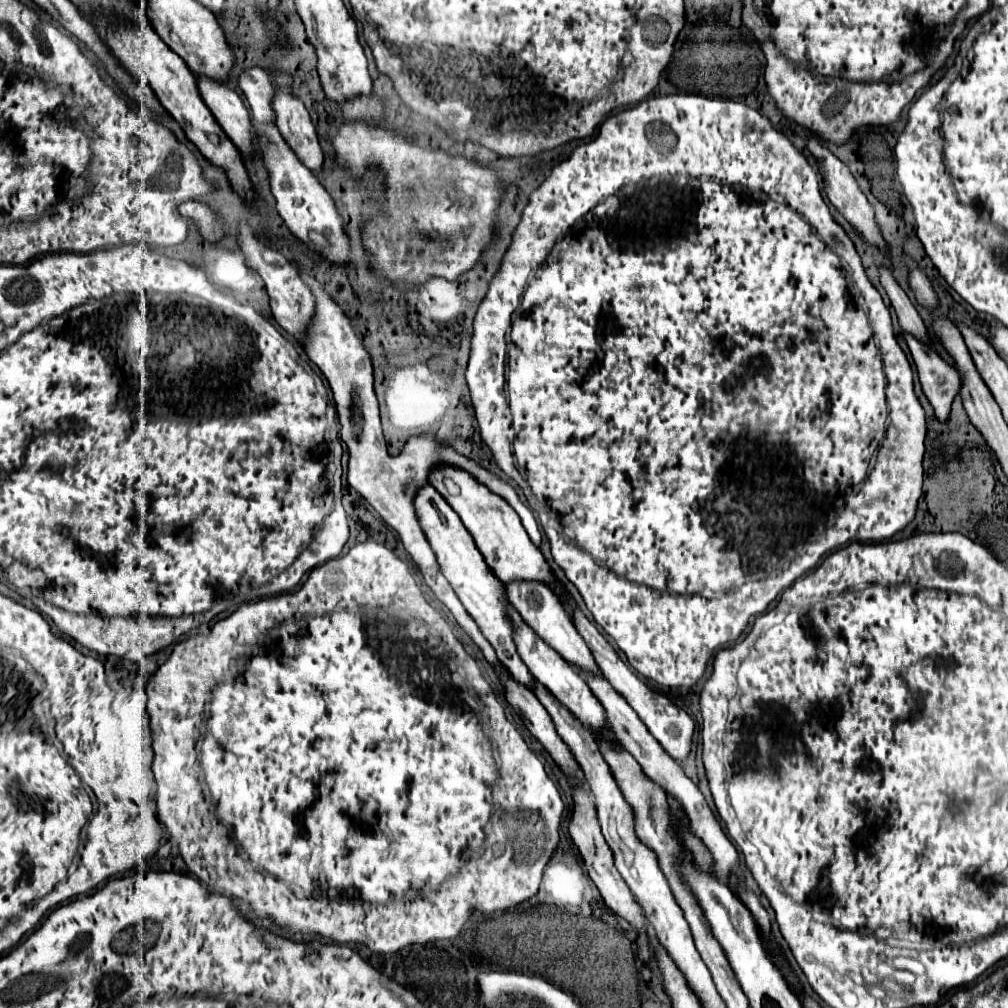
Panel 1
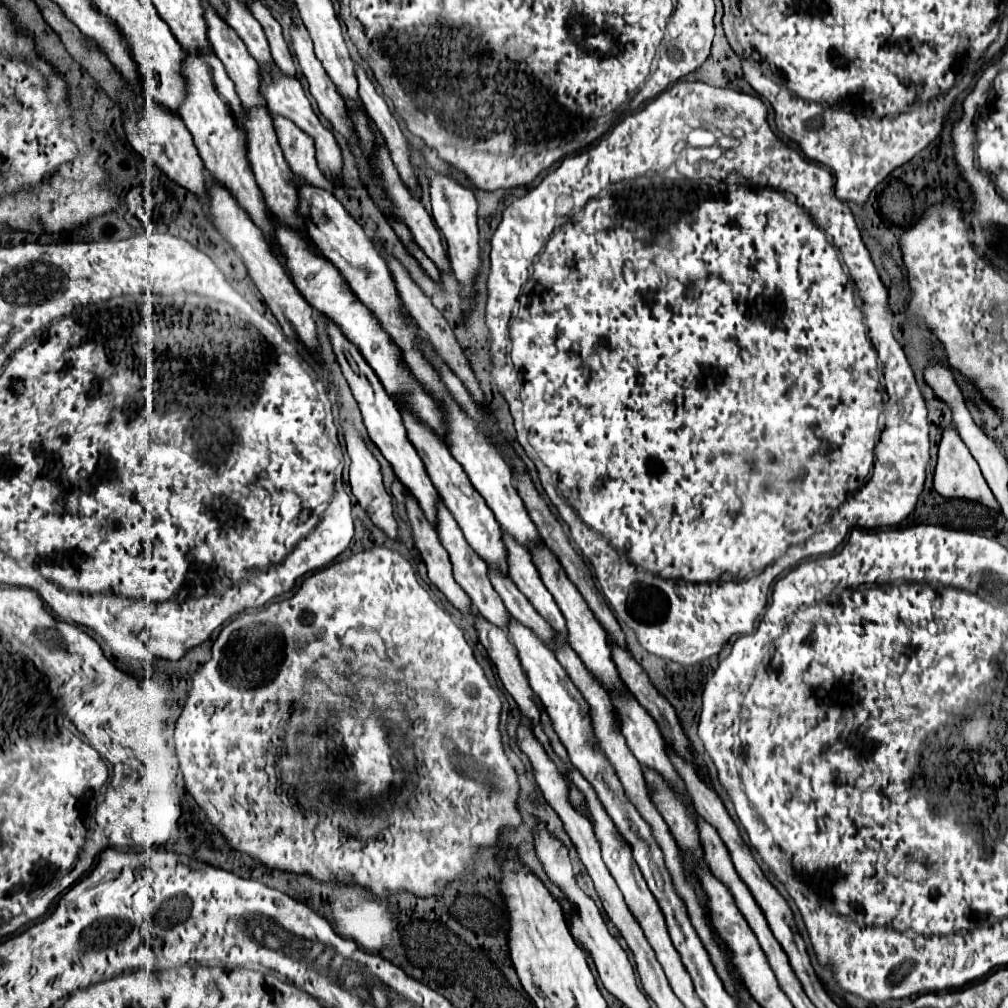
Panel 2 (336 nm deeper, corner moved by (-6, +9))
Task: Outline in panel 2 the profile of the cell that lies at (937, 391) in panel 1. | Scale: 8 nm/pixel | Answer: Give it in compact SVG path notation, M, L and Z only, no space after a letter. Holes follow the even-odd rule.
M948 429L942 435L940 451L938 451L938 465L936 465L936 473L934 473L934 489L942 497L962 497L962 499L978 501L984 507L994 509L996 513L1000 511L996 497L992 495L986 479L982 477L982 471L978 469L978 463L974 461L974 457L970 455L970 451L966 449L964 441L958 437L958 433L954 429Z

